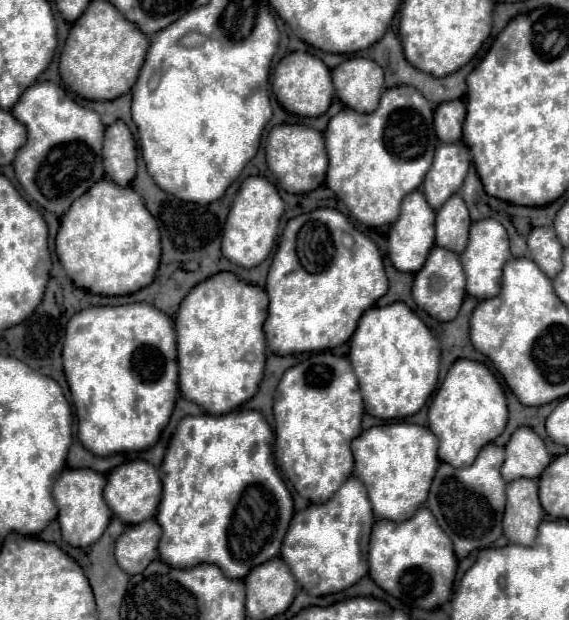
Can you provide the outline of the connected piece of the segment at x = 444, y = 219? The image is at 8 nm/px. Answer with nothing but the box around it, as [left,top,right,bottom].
[436,195,472,253]

